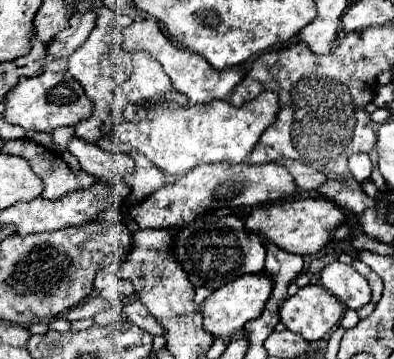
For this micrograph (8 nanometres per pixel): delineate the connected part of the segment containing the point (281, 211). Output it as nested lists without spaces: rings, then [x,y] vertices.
[[[292,199],[282,201],[274,205],[262,205],[252,209],[252,213],[246,217],[246,229],[252,233],[258,233],[262,239],[274,241],[280,249],[288,253],[300,253],[300,255],[314,255],[328,243],[332,243],[332,231],[346,223],[344,211],[328,201],[328,199]]]

